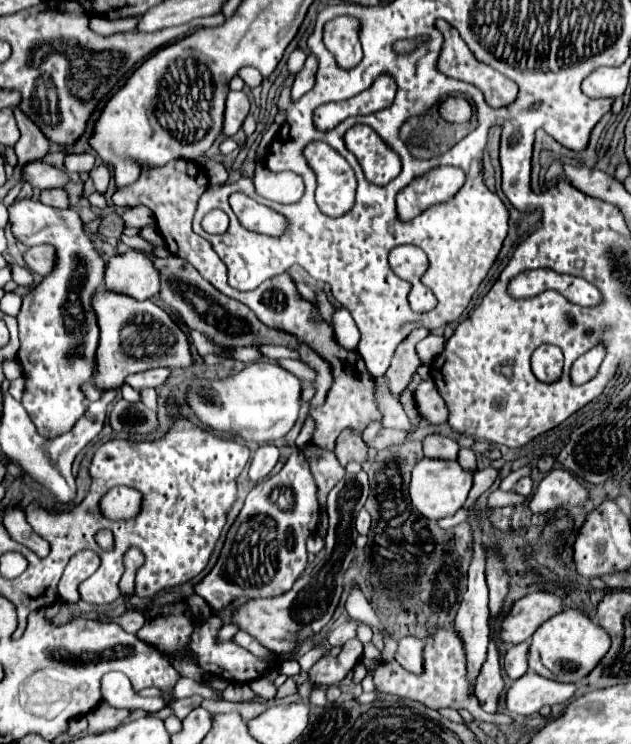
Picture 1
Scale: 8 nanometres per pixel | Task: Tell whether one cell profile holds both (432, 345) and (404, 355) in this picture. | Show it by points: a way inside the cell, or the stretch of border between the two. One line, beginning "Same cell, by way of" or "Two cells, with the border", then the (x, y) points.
Two cells, with the border (426, 364), (425, 362), (422, 362), (421, 358), (418, 356), (416, 352), (416, 346), (421, 340), (423, 340), (423, 338), (426, 338), (431, 333)

